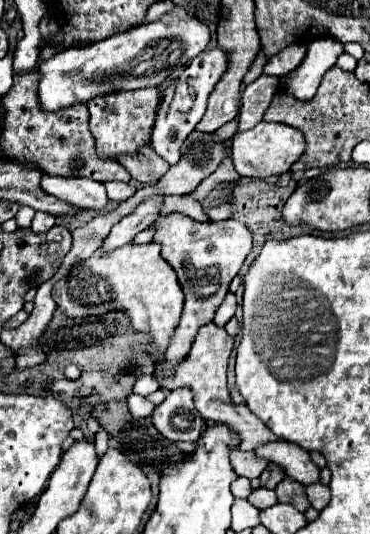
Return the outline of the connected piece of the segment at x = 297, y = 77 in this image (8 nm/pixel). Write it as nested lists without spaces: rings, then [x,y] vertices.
[[[317,37],[309,43],[307,55],[303,63],[291,71],[291,75],[283,77],[281,83],[285,89],[291,91],[291,95],[307,101],[315,97],[321,77],[327,69],[331,69],[337,61],[337,57],[343,53],[343,43],[333,37]]]

